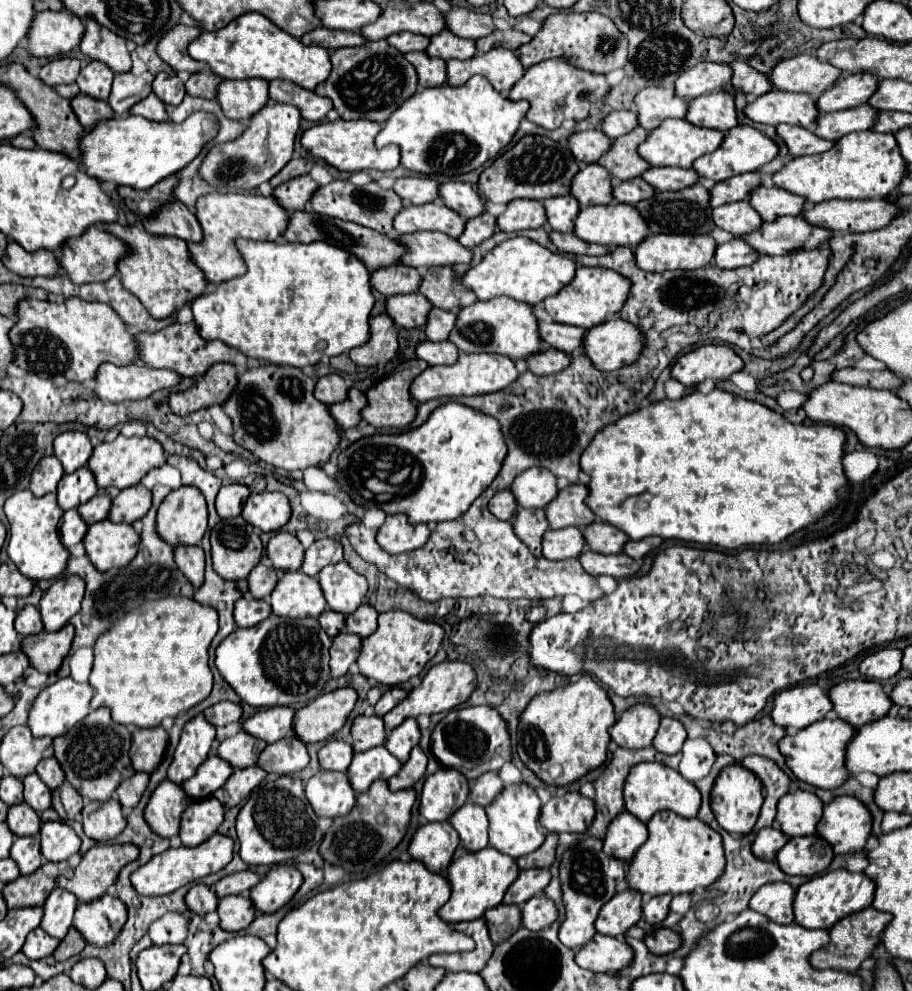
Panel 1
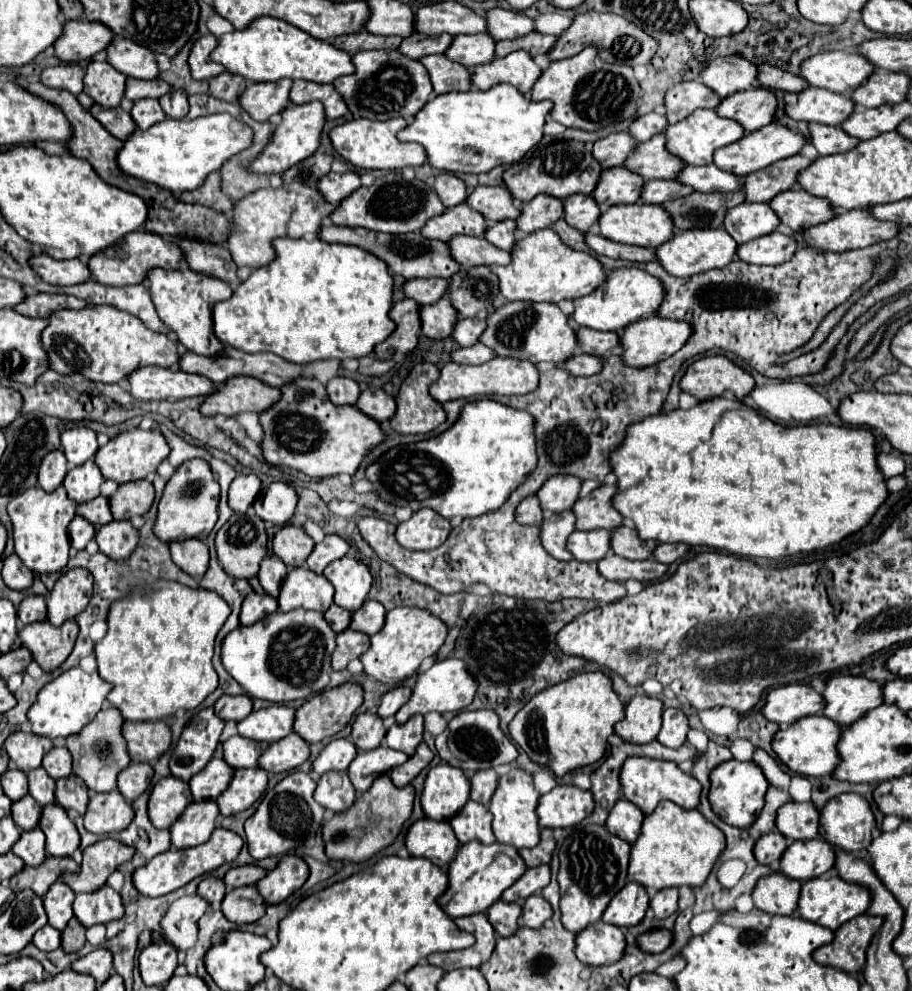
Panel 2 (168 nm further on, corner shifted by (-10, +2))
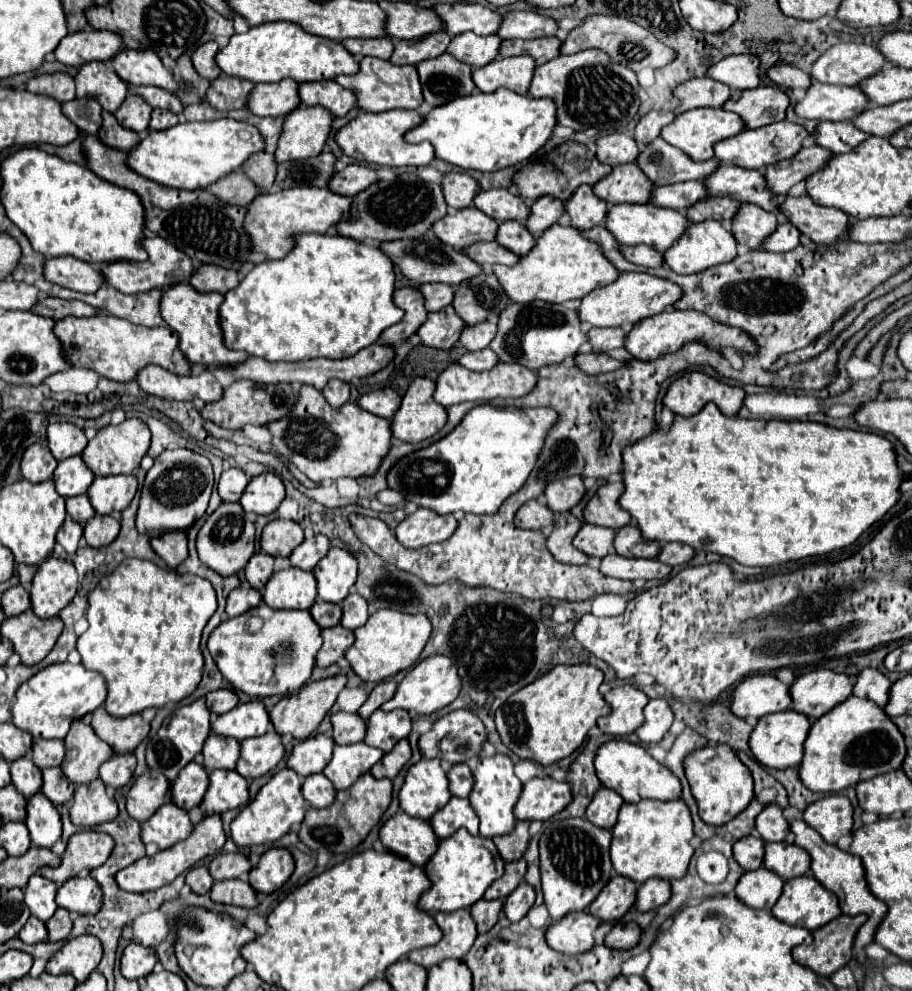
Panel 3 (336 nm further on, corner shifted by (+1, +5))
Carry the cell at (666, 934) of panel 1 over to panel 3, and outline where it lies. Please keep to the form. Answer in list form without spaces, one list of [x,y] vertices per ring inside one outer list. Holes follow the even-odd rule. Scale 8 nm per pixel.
[[[615,923],[613,929],[605,935],[605,945],[611,949],[629,949],[641,937],[637,923]]]

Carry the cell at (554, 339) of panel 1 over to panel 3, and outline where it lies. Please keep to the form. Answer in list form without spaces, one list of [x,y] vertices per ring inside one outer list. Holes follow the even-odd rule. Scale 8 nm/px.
[[[589,329],[587,335],[593,351],[599,351],[599,353],[625,347],[625,337],[627,337],[623,329]]]

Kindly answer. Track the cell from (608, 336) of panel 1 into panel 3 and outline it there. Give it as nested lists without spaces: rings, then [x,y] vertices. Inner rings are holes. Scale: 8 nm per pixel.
[[[669,309],[665,313],[659,313],[655,317],[639,321],[633,327],[633,331],[627,335],[625,347],[631,355],[635,355],[635,359],[647,361],[647,359],[659,359],[661,355],[667,355],[667,353],[675,353],[681,349],[681,345],[691,343],[691,341],[703,341],[709,349],[715,349],[715,351],[723,351],[725,347],[731,347],[737,353],[747,353],[747,355],[757,353],[755,341],[747,333],[743,333],[739,327],[717,323],[717,321],[709,319],[705,313],[691,311],[691,309],[689,311]]]

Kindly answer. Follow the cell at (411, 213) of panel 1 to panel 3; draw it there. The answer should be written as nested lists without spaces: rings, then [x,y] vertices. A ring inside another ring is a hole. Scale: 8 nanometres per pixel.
[[[469,207],[463,211],[451,211],[445,219],[433,225],[433,231],[443,243],[455,249],[467,249],[479,241],[495,241],[497,227],[495,219]]]

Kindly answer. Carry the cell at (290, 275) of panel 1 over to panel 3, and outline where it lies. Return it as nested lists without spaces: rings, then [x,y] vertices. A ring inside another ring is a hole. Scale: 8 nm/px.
[[[305,233],[295,237],[295,247],[285,259],[255,265],[239,287],[225,295],[221,305],[225,345],[267,361],[305,361],[315,357],[345,359],[375,343],[387,327],[401,321],[403,309],[393,303],[393,291],[393,261],[379,247],[369,247],[341,235]]]

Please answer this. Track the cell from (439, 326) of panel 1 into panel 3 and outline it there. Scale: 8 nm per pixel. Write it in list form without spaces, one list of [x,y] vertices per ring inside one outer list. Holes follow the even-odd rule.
[[[483,321],[477,325],[471,325],[471,329],[465,329],[461,333],[461,345],[467,351],[479,351],[479,349],[487,349],[495,337],[495,329],[497,325],[491,321]]]

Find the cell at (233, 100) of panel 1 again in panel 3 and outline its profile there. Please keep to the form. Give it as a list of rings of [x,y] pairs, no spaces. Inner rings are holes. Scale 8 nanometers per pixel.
[[[283,79],[271,85],[255,85],[247,107],[255,115],[275,115],[283,117],[301,105],[299,99],[299,83],[291,79]]]

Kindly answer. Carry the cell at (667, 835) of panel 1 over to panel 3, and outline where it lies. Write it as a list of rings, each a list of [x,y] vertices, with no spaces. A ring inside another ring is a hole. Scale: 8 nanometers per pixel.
[[[683,799],[623,803],[623,809],[619,809],[619,821],[611,829],[611,835],[611,865],[617,875],[643,883],[651,877],[681,879],[687,873],[687,865],[693,857],[691,839],[695,833],[691,813]]]

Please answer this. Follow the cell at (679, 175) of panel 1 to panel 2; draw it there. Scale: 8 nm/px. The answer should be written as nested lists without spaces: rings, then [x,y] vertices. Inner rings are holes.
[[[714,164],[700,166],[700,168],[684,166],[682,172],[678,172],[676,180],[698,192],[730,192],[730,190],[740,190],[742,186],[738,176],[724,172]]]

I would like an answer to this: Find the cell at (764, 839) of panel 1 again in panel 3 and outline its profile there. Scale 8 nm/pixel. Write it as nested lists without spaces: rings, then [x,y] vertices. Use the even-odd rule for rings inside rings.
[[[747,835],[733,845],[733,857],[745,871],[759,869],[763,865],[763,855],[765,855],[765,843],[761,841],[761,837]]]

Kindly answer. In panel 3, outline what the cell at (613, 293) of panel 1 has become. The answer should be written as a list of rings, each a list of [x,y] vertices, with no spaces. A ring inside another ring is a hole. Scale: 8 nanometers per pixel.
[[[621,273],[615,283],[607,287],[597,287],[581,299],[579,317],[583,323],[589,323],[593,327],[620,327],[625,333],[629,333],[635,323],[663,313],[665,309],[673,307],[679,297],[683,297],[681,287],[667,279],[659,279],[649,273]]]

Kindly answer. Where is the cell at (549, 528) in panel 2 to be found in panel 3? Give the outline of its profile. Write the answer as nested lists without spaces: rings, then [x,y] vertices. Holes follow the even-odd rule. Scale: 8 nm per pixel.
[[[573,515],[569,517],[557,517],[551,535],[547,537],[547,549],[559,563],[571,563],[571,565],[587,565],[589,557],[573,547],[573,537],[581,529],[581,521]]]

